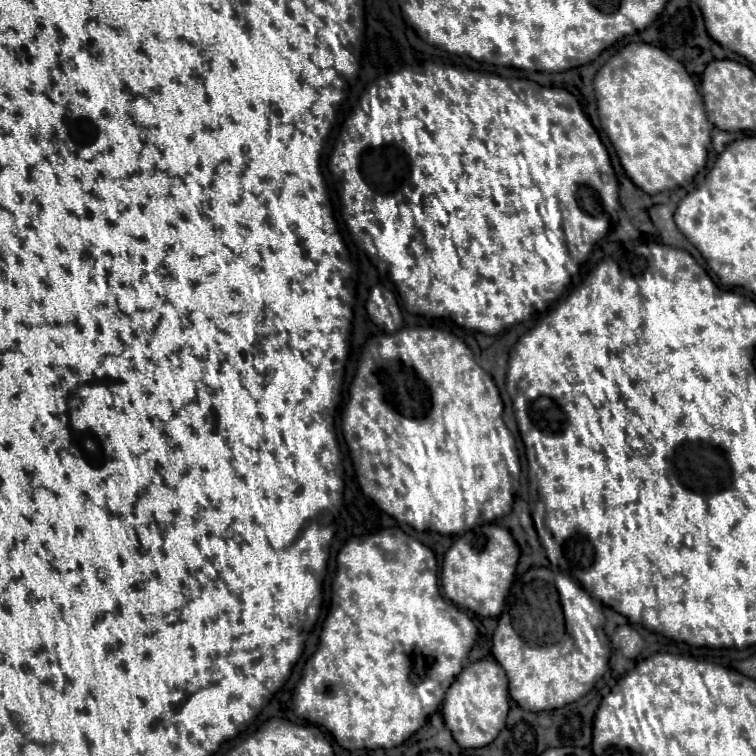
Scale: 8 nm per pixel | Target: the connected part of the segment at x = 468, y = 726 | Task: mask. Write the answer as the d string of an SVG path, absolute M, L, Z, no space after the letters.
M478 660L468 664L448 688L442 704L444 724L452 732L460 748L488 746L504 728L508 710L508 678L500 664L496 664L496 660Z

